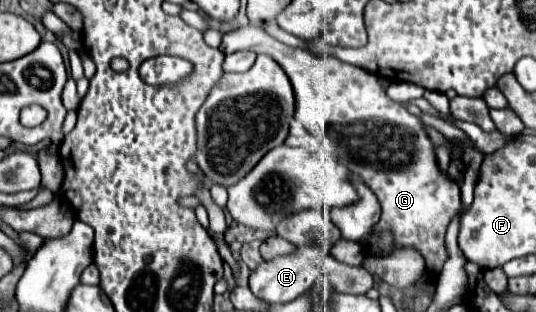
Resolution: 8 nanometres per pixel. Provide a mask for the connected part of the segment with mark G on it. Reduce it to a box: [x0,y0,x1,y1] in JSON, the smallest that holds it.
[219,25,461,295]

